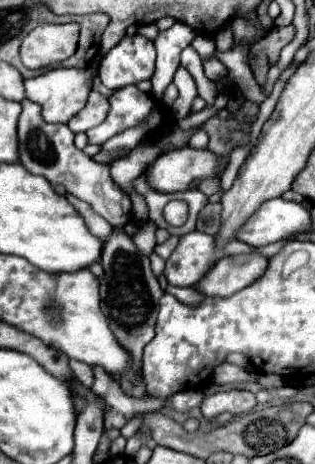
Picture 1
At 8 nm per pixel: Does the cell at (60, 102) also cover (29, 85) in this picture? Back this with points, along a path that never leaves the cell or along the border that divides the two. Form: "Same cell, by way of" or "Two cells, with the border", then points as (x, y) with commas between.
Same cell, by way of (54, 86)

